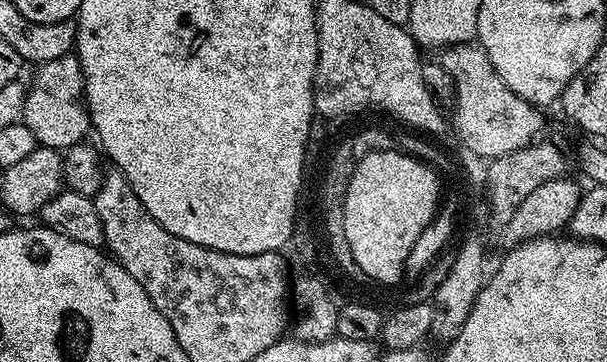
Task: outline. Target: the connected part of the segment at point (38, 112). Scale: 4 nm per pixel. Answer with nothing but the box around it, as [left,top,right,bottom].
[21,54,90,149]

